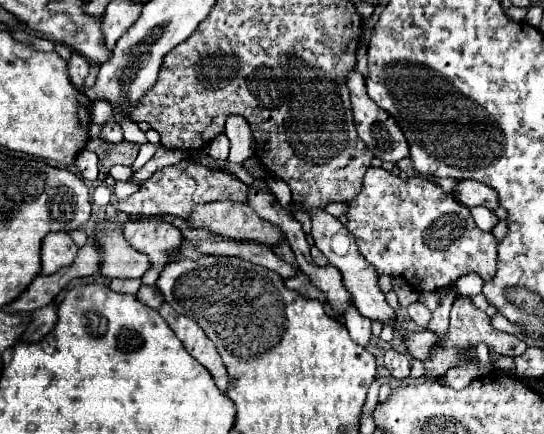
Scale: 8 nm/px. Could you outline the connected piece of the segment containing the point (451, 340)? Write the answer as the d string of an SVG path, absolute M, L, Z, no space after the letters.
M457 296L457 300L453 302L451 306L451 318L449 318L449 330L447 330L447 336L441 336L439 338L439 346L435 346L429 354L429 358L423 362L423 368L425 368L425 376L427 378L439 378L443 376L451 366L461 366L461 364L471 364L473 360L465 358L465 352L469 352L471 348L479 346L479 344L487 344L489 350L493 354L509 354L509 356L519 356L527 350L527 342L521 340L519 336L513 336L513 334L507 334L507 332L501 332L501 330L495 330L493 324L491 324L491 318L479 310L469 296Z

